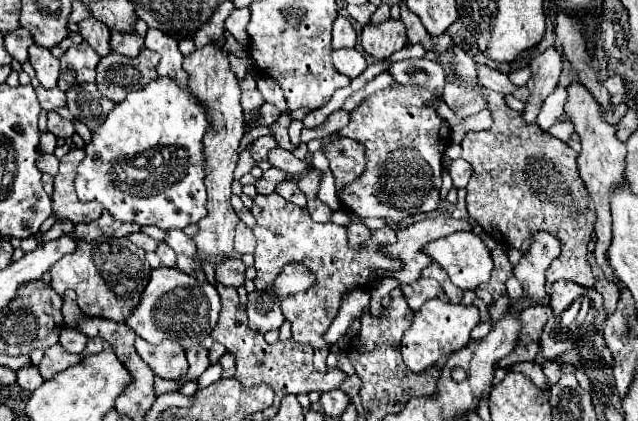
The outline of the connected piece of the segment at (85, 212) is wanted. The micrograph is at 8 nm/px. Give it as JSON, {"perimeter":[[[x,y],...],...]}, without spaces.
{"perimeter":[[[71,148],[61,160],[59,160],[59,174],[55,176],[55,192],[51,196],[53,200],[53,212],[57,220],[67,218],[73,224],[79,222],[93,222],[99,220],[103,206],[99,202],[83,202],[77,198],[75,192],[75,176],[77,166],[85,158],[83,148]]]}

